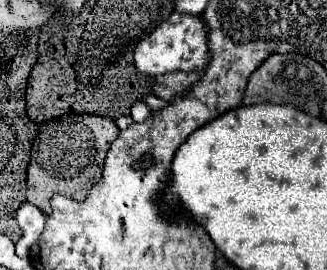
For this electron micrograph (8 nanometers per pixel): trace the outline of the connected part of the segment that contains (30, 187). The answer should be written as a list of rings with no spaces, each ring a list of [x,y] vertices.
[[[65,115],[45,121],[39,127],[31,147],[31,161],[27,167],[27,201],[39,207],[45,215],[51,213],[49,197],[59,193],[69,199],[81,201],[87,189],[99,181],[103,157],[111,141],[119,135],[119,127],[113,119],[101,115]]]

